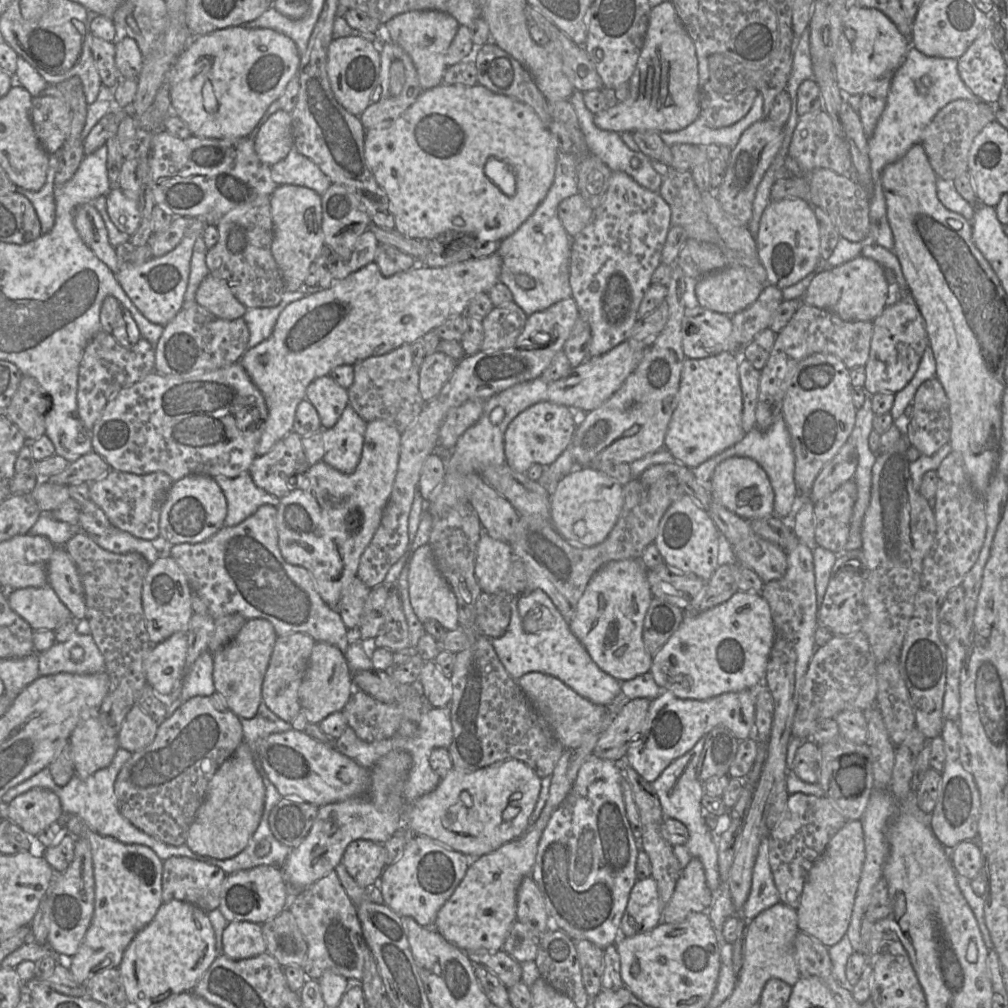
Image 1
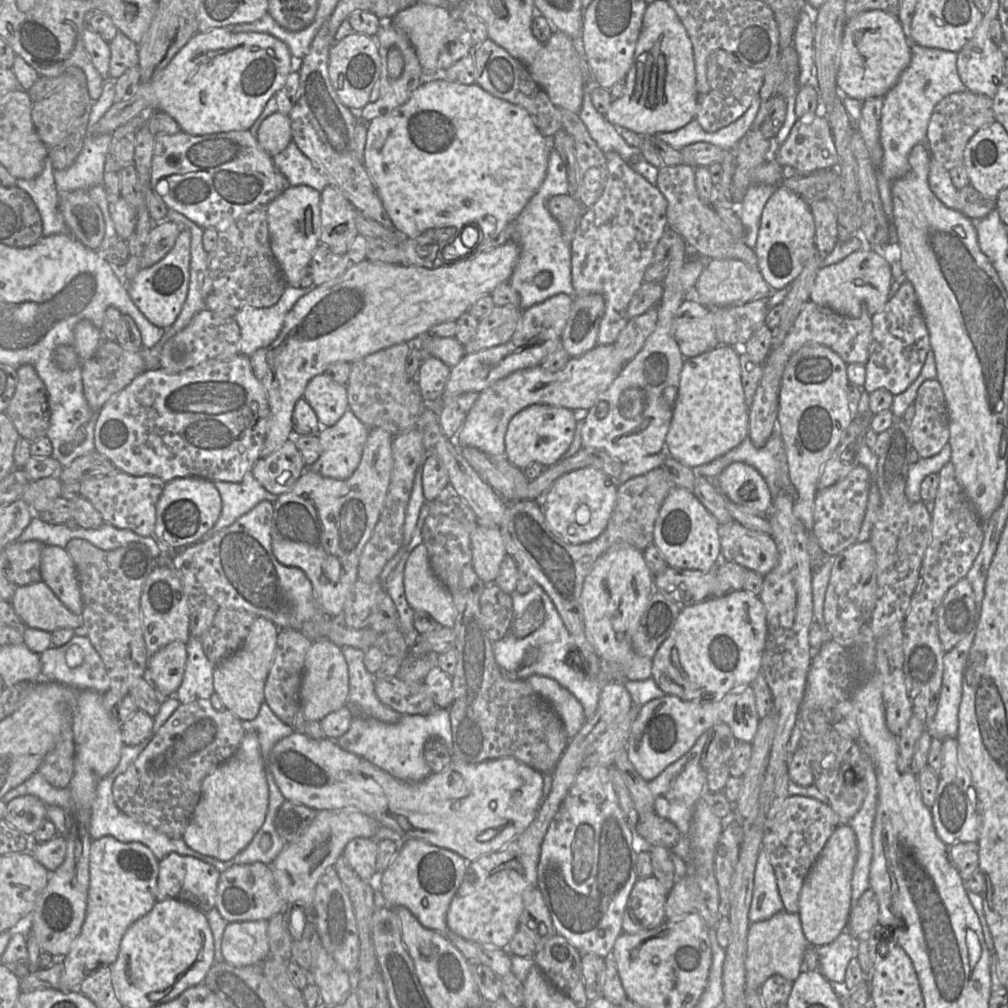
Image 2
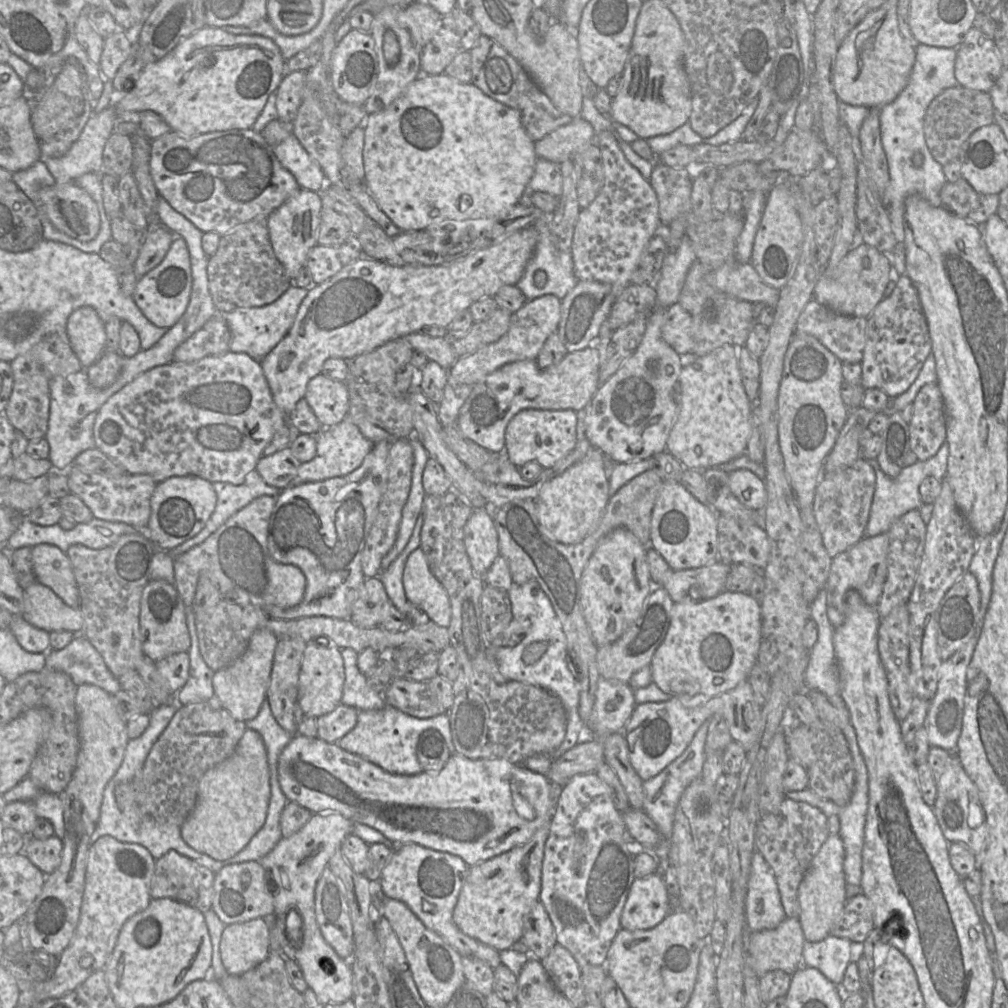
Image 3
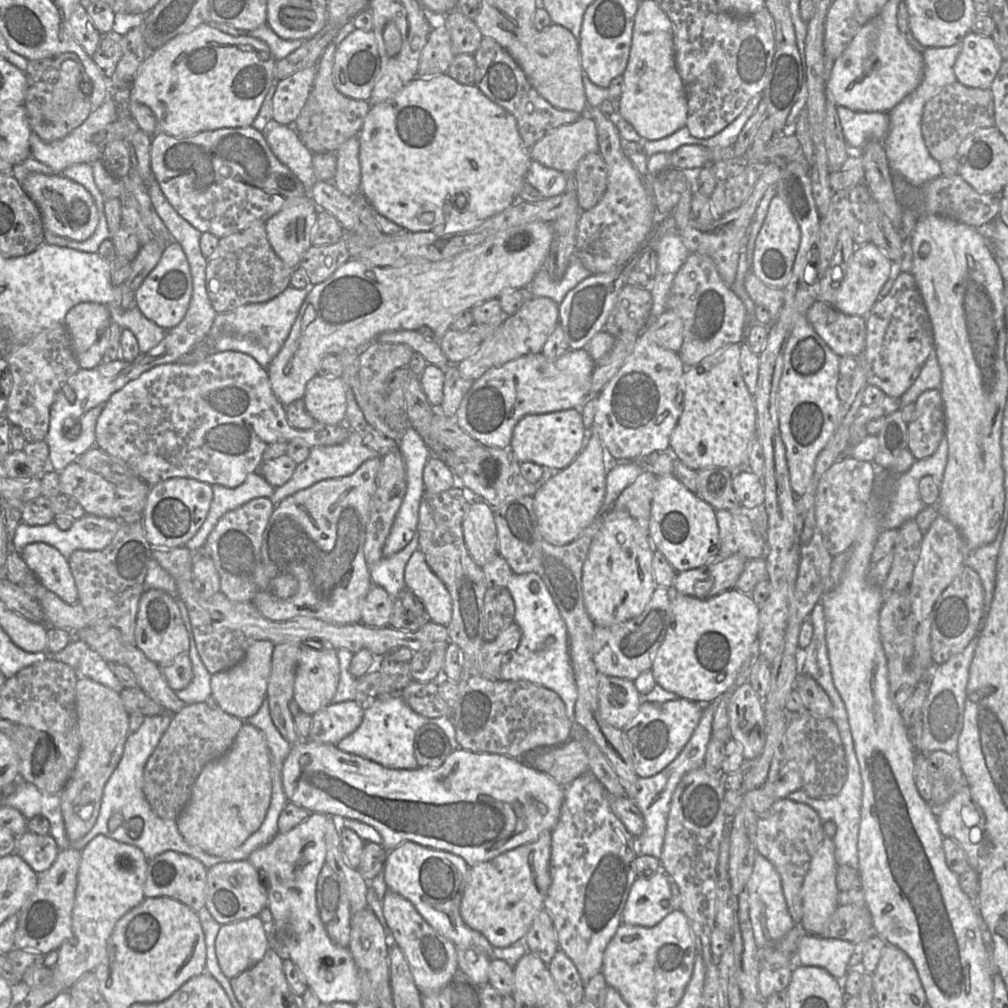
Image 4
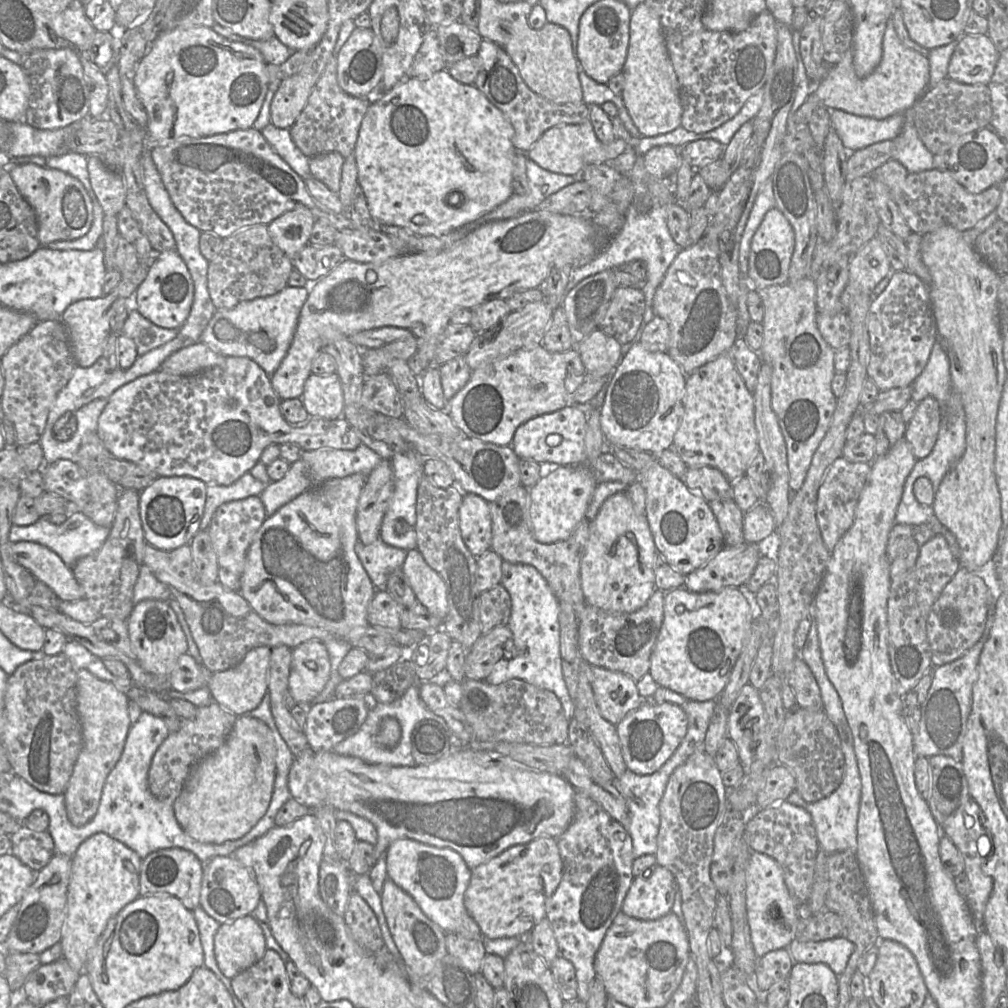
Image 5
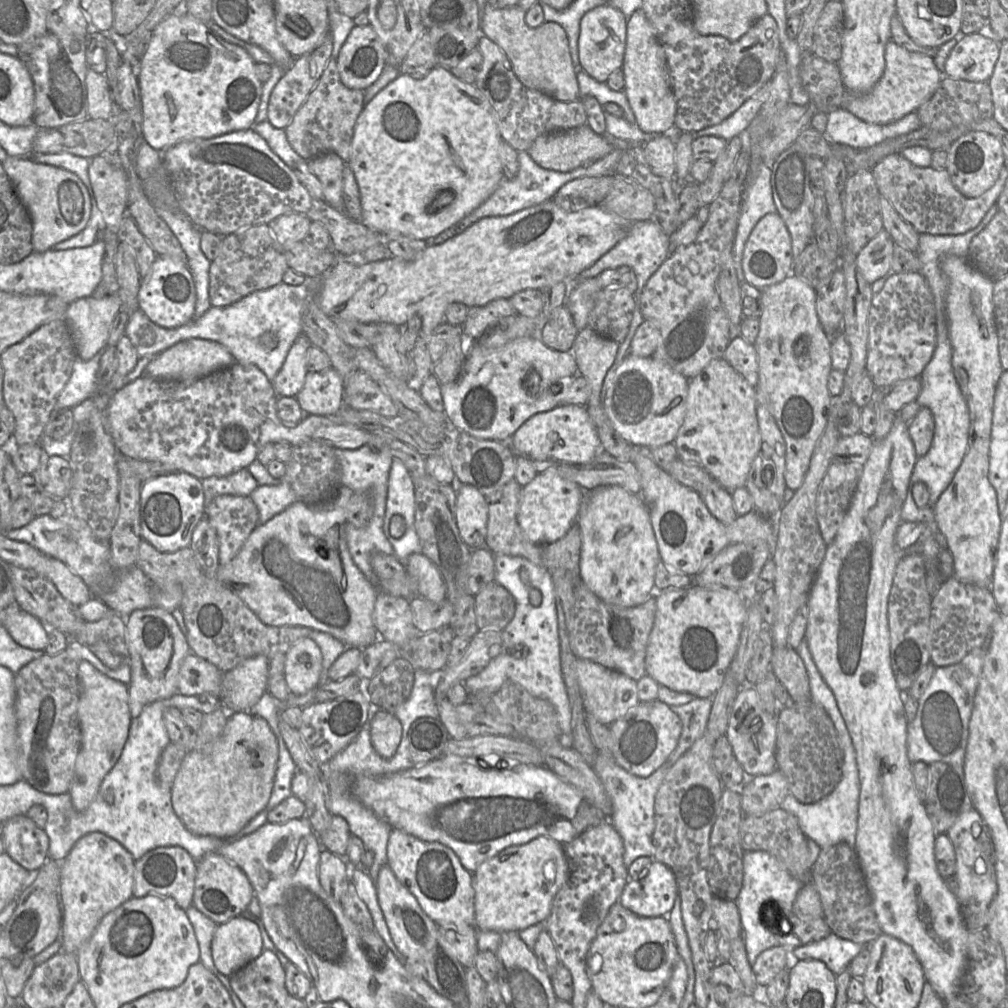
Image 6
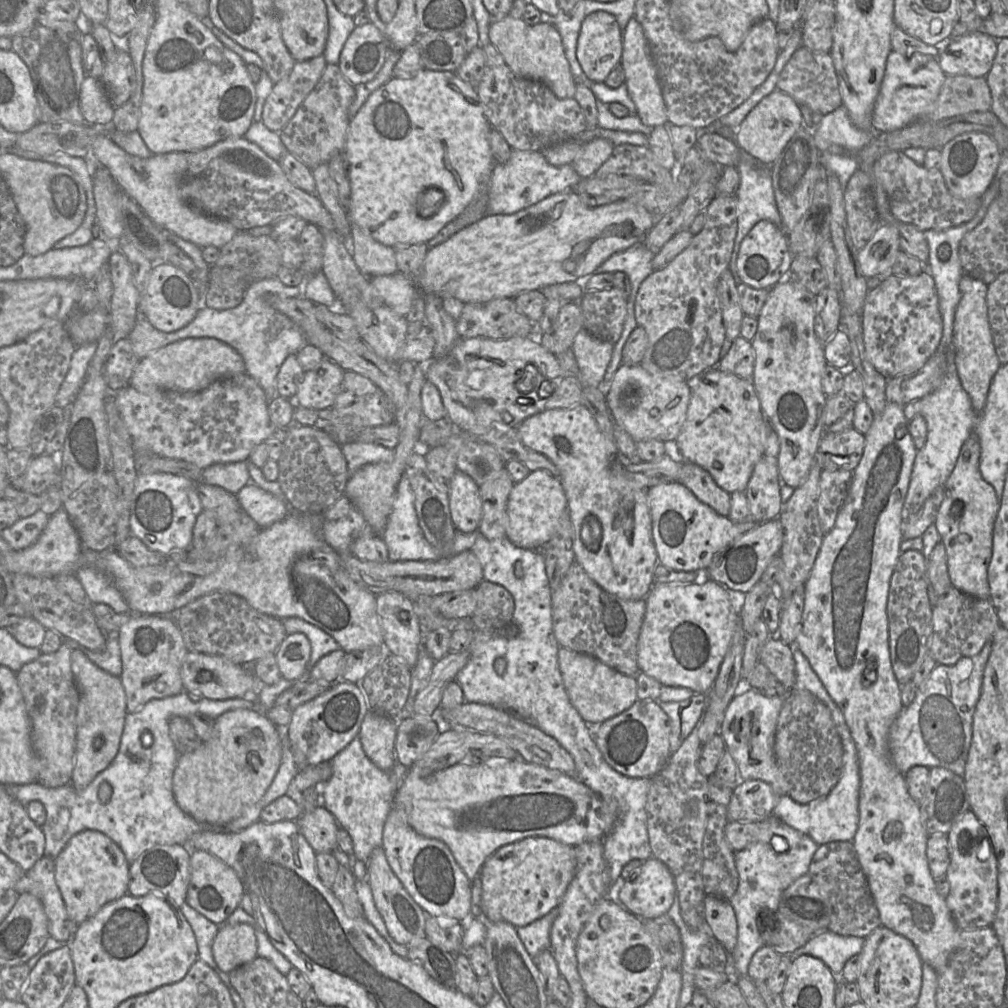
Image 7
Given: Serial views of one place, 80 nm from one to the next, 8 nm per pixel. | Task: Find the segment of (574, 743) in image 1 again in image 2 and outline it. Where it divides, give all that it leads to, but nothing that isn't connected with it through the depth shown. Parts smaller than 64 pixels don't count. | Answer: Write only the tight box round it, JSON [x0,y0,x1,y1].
[525,675,587,738]

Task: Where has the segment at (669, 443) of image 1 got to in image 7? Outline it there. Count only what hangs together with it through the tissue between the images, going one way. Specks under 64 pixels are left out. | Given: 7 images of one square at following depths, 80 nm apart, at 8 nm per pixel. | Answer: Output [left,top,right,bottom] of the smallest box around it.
[676,367,767,495]

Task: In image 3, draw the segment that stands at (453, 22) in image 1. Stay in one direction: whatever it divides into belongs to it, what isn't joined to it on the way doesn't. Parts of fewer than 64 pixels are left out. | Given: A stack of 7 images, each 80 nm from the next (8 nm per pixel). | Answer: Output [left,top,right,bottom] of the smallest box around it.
[397,1,443,49]

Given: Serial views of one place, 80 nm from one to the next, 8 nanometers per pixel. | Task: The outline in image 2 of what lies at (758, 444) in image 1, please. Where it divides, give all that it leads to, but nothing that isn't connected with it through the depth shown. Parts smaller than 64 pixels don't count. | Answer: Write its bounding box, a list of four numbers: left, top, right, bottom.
[693,431,795,499]

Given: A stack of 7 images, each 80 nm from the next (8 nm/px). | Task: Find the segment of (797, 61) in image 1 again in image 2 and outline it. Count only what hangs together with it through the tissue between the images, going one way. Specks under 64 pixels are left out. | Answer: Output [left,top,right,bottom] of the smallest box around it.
[794,8,814,87]

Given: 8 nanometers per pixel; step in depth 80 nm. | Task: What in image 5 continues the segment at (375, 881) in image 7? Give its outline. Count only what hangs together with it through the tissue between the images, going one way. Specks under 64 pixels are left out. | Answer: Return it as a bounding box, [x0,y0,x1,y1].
[380,878,448,977]

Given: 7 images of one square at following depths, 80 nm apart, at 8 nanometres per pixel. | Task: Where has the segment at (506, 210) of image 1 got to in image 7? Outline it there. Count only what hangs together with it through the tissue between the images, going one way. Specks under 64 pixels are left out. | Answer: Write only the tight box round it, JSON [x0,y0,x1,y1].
[344,69,496,247]

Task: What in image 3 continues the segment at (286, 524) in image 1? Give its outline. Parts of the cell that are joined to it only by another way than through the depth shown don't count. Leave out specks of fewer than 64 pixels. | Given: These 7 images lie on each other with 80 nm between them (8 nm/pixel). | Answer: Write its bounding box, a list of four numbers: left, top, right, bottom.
[263,441,390,620]

